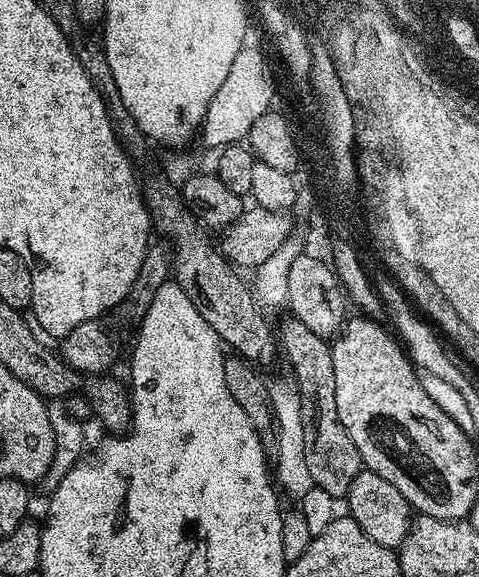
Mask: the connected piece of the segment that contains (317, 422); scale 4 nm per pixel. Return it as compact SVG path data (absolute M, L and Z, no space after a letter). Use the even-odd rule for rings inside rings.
M290 316L284 318L284 322L277 326L277 338L281 343L282 355L287 356L299 384L297 395L305 430L305 459L309 476L314 485L325 488L325 492L339 500L346 495L364 465L357 452L357 444L349 440L349 432L345 432L345 424L341 424L337 416L337 384L333 384L331 348L328 339L317 336L317 332L301 324L301 320Z

